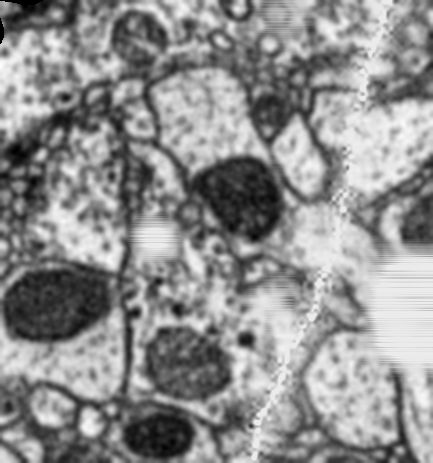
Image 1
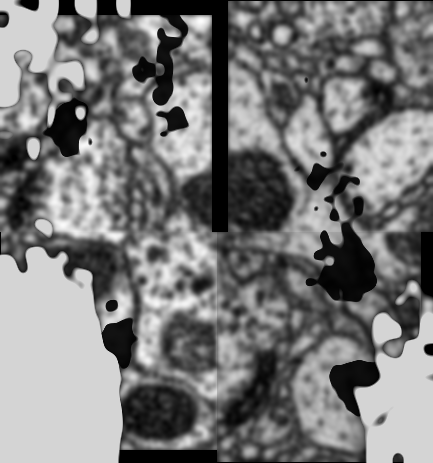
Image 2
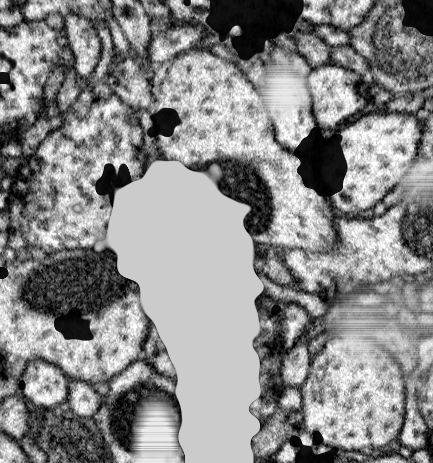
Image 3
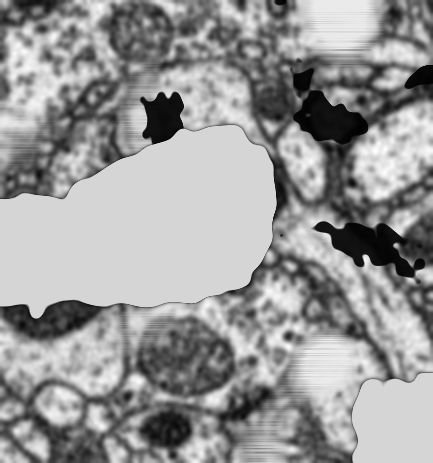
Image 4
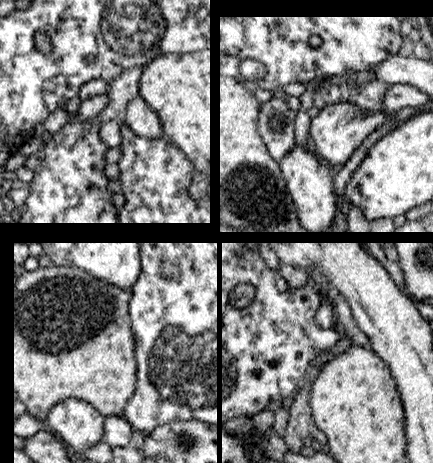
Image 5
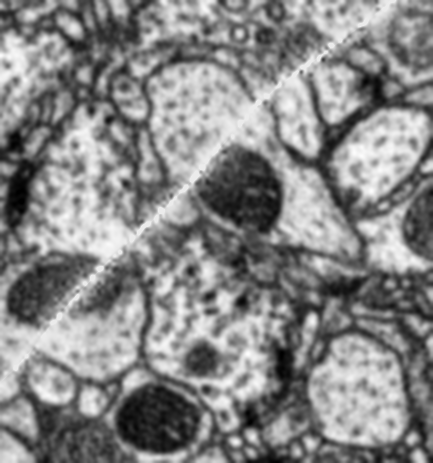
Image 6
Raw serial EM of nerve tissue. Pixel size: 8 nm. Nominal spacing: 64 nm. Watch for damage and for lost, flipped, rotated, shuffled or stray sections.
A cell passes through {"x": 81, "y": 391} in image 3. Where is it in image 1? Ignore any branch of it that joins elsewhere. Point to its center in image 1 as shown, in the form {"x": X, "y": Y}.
{"x": 93, "y": 424}

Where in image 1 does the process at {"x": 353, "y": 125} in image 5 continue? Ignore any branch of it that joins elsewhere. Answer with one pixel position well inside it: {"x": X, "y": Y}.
{"x": 340, "y": 116}

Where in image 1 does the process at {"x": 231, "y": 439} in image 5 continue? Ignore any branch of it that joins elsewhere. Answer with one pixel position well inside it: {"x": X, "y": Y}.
{"x": 178, "y": 444}

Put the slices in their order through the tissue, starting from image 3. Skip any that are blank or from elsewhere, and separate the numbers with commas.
3, 6, 2, 1, 4, 5

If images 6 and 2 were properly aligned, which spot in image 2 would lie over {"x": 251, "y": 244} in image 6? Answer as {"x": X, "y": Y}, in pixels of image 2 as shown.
{"x": 234, "y": 246}

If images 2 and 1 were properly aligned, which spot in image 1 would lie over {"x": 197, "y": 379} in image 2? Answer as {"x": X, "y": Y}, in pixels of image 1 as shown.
{"x": 194, "y": 401}

